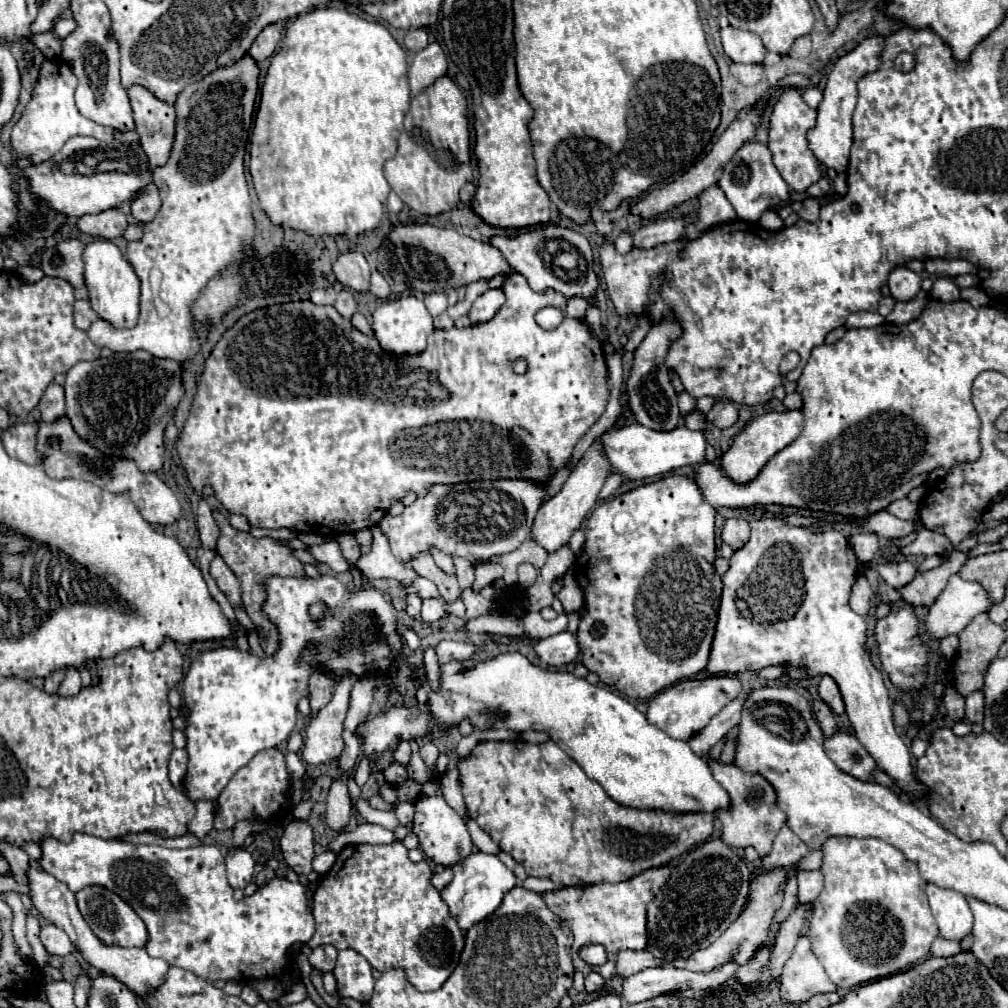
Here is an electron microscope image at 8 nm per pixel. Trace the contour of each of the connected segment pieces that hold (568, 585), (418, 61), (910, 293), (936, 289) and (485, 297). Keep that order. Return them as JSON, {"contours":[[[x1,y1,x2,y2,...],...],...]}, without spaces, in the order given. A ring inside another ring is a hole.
{"contours":[[[570,567,570,569,564,573,562,581,564,581,564,585,562,585,562,589,558,591,556,597,562,601,566,613,570,613,570,611,580,611,582,605,584,605,584,595,582,595,582,589,578,587,578,583,576,583,576,579,574,579,574,567]],[[434,41,414,55,414,61,408,71,412,95,418,95,422,89,432,85,444,73,446,73,446,55,442,47]],[[896,267,888,277,888,287,896,301,910,301,918,295,920,281,922,277,910,271,908,267]],[[940,277,940,279,934,281,934,287,932,287,930,295,936,301,958,301,960,299,960,289,952,279]],[[488,289,484,291,470,307,470,319,472,323,484,323,484,321,490,321,496,311,500,309,500,305,504,305,506,297,502,293,502,289]]]}

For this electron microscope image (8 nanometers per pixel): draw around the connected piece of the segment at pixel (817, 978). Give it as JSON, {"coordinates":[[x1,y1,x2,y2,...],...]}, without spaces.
{"coordinates":[[806,935,798,937,794,953,786,961,782,973,782,989,780,989,782,1003,802,1005,810,997,830,991,838,991,838,987,828,979,824,967,812,953,812,943,808,941]]}

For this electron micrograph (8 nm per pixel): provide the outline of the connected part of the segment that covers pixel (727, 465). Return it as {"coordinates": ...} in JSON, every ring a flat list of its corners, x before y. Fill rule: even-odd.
{"coordinates":[[800,409,782,411,782,413,770,411,770,413,764,413,764,415,756,417,756,419,752,419,734,437,734,443,728,449,728,453,722,455,720,463,722,463,724,473,730,479,734,479,736,483,748,483,748,481,752,481,772,455,776,455,778,451,782,451,786,445,790,445,802,433,802,427,804,427,804,415,802,415]]}

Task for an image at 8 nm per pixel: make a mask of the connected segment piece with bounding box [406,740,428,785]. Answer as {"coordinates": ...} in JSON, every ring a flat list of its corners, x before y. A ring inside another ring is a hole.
{"coordinates":[[410,740,409,743,412,749,412,756,406,767,408,778,422,785,428,781,427,767,420,756,419,746,416,740]]}

